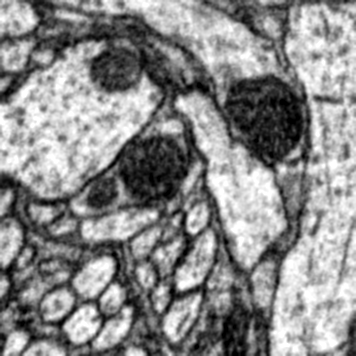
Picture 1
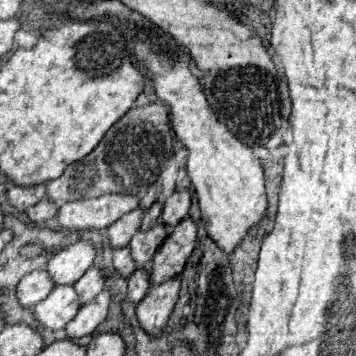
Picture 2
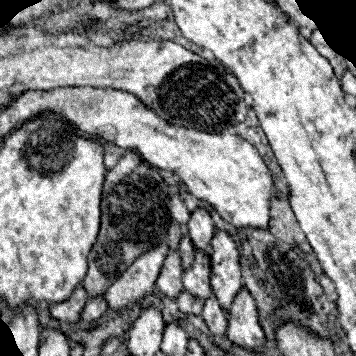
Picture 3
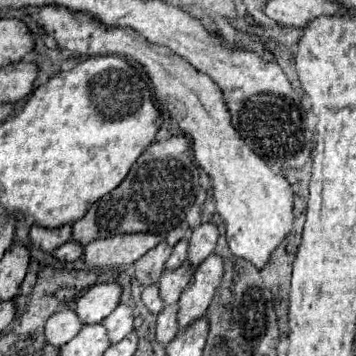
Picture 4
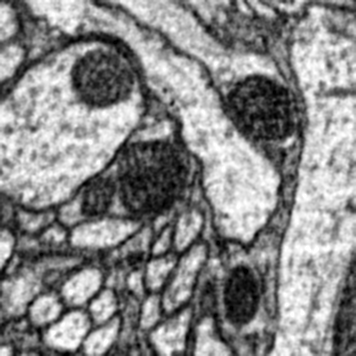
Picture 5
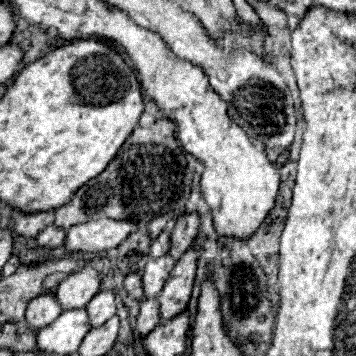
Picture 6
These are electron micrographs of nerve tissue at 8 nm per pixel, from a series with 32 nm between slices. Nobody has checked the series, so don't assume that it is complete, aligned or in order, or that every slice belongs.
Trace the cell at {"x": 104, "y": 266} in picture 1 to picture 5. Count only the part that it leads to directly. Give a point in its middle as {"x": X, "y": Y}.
{"x": 77, "y": 291}

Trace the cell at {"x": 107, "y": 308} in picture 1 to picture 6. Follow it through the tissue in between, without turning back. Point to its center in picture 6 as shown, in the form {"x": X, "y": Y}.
{"x": 103, "y": 307}

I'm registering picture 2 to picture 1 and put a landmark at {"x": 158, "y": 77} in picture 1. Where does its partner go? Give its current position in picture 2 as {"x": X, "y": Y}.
{"x": 143, "y": 62}

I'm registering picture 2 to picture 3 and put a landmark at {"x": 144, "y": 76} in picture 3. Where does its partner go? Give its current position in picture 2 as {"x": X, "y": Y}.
{"x": 215, "y": 52}

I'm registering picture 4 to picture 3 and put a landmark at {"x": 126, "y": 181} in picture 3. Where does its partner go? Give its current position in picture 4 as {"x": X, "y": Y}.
{"x": 168, "y": 160}

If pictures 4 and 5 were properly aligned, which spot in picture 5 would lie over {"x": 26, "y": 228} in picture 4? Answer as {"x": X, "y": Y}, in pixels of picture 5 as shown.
{"x": 14, "y": 208}

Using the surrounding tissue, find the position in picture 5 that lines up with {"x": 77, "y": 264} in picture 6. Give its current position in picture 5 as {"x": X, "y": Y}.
{"x": 77, "y": 264}

